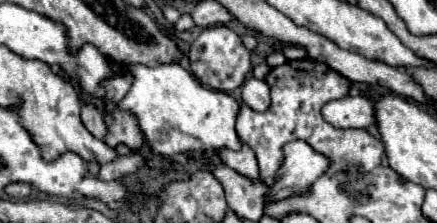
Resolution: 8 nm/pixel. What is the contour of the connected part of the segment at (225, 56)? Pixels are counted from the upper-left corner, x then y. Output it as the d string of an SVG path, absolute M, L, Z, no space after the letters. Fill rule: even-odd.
M228 26L206 28L196 38L196 42L192 42L188 58L190 58L192 74L200 80L200 84L210 86L214 90L222 90L222 92L232 92L234 88L242 86L248 72L252 70L252 54L250 54L250 50L246 50L240 36L234 30L230 30Z

